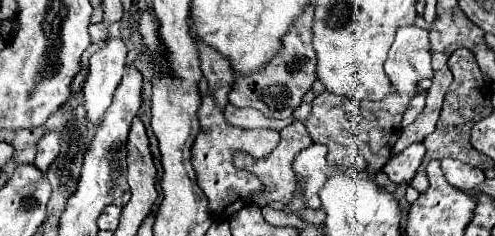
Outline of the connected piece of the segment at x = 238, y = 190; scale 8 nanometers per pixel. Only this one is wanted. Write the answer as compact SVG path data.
M199 37L195 39L199 47L199 59L201 59L201 71L209 81L209 89L201 95L201 105L197 109L199 119L199 133L195 137L195 145L191 147L191 163L197 173L197 183L203 195L207 197L209 211L211 213L237 213L243 209L245 203L251 201L253 193L259 191L263 185L253 175L247 175L247 171L239 171L231 163L231 153L243 151L253 158L266 157L273 147L279 143L279 133L271 129L241 129L235 125L229 125L221 115L225 111L225 105L229 103L227 95L233 85L233 71L227 57L223 57L213 47L207 47Z

